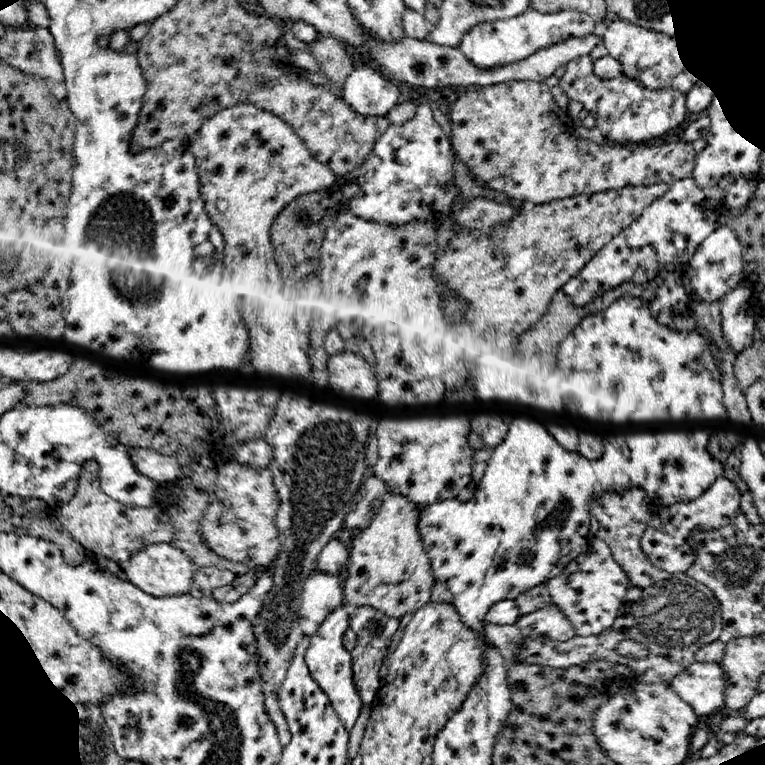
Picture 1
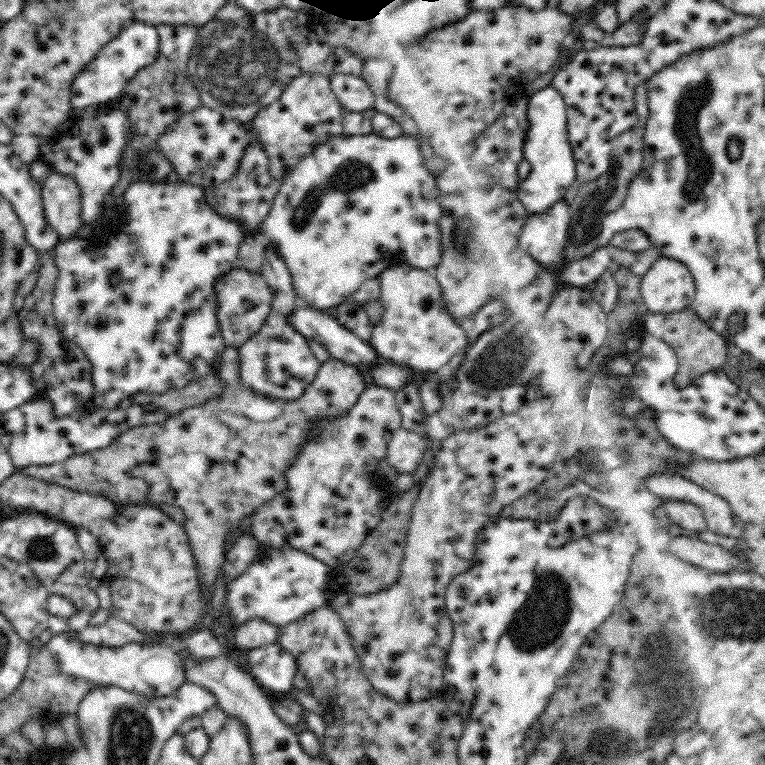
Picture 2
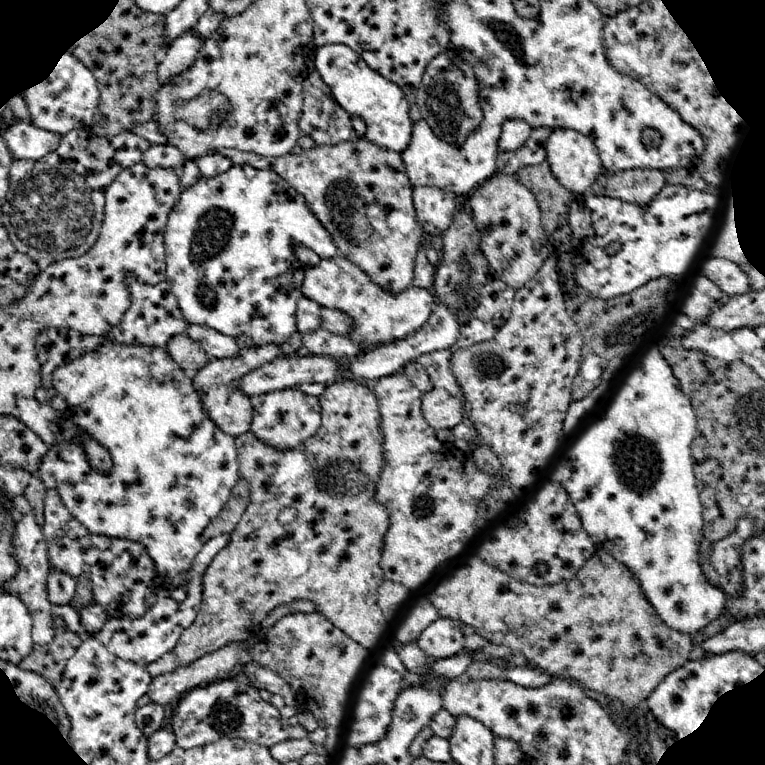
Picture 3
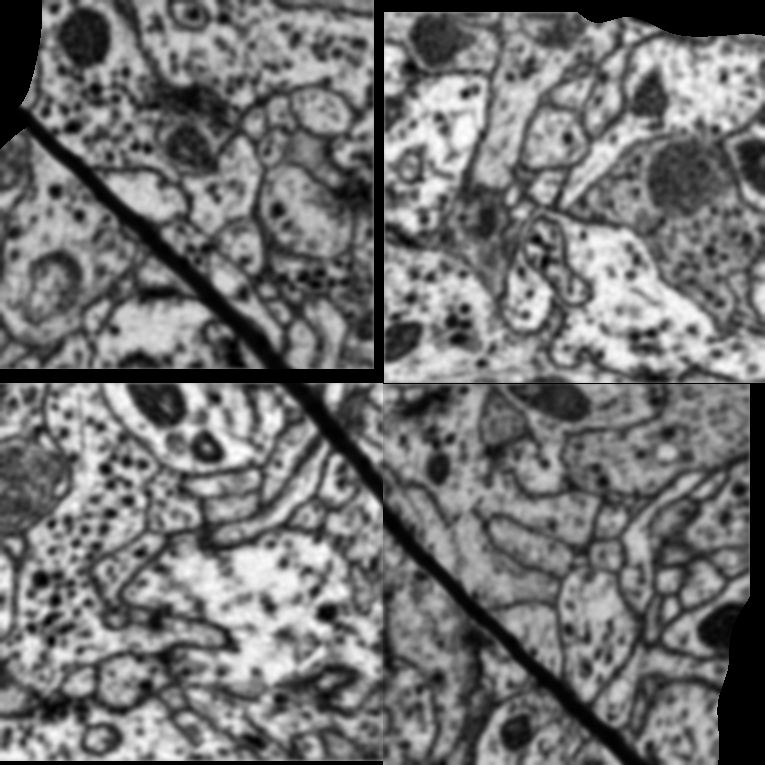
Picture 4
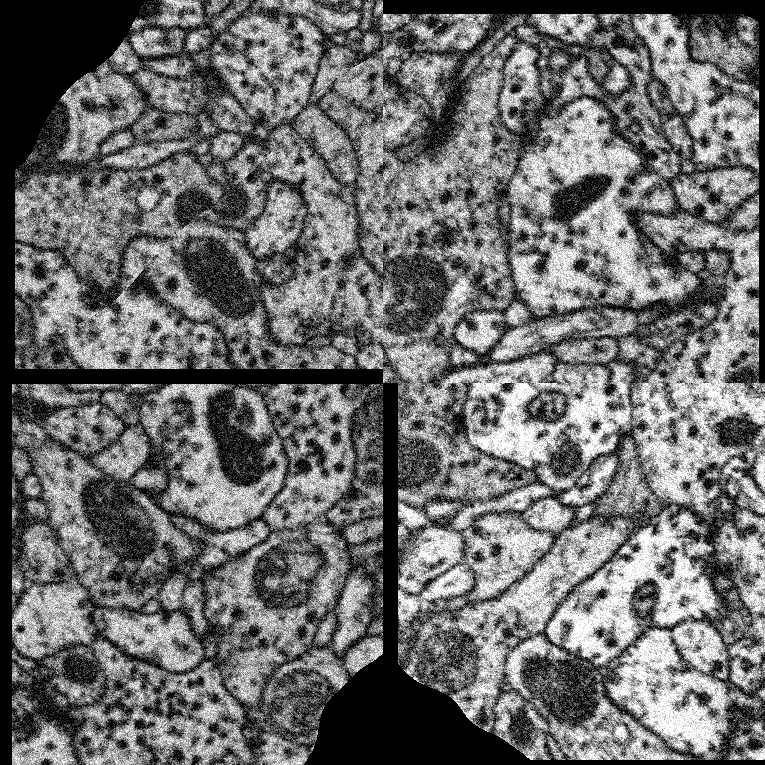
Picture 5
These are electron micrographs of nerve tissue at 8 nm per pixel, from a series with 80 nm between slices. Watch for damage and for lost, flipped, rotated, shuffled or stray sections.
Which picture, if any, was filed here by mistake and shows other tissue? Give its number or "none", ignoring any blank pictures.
none

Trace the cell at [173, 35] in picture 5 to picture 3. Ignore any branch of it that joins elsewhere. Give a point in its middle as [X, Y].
[472, 744]

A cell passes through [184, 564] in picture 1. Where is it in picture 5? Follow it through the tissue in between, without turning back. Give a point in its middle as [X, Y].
[700, 646]

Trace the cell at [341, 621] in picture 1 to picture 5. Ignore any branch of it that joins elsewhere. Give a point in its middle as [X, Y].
[166, 640]

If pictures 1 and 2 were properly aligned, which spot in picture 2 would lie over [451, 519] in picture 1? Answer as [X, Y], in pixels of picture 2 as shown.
[416, 247]

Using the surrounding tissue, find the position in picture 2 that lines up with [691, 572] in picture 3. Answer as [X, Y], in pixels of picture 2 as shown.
[509, 729]

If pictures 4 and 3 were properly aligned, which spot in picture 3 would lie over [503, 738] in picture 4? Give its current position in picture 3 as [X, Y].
[212, 708]

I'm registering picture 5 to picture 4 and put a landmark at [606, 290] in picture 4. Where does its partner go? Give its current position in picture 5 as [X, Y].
[523, 399]

